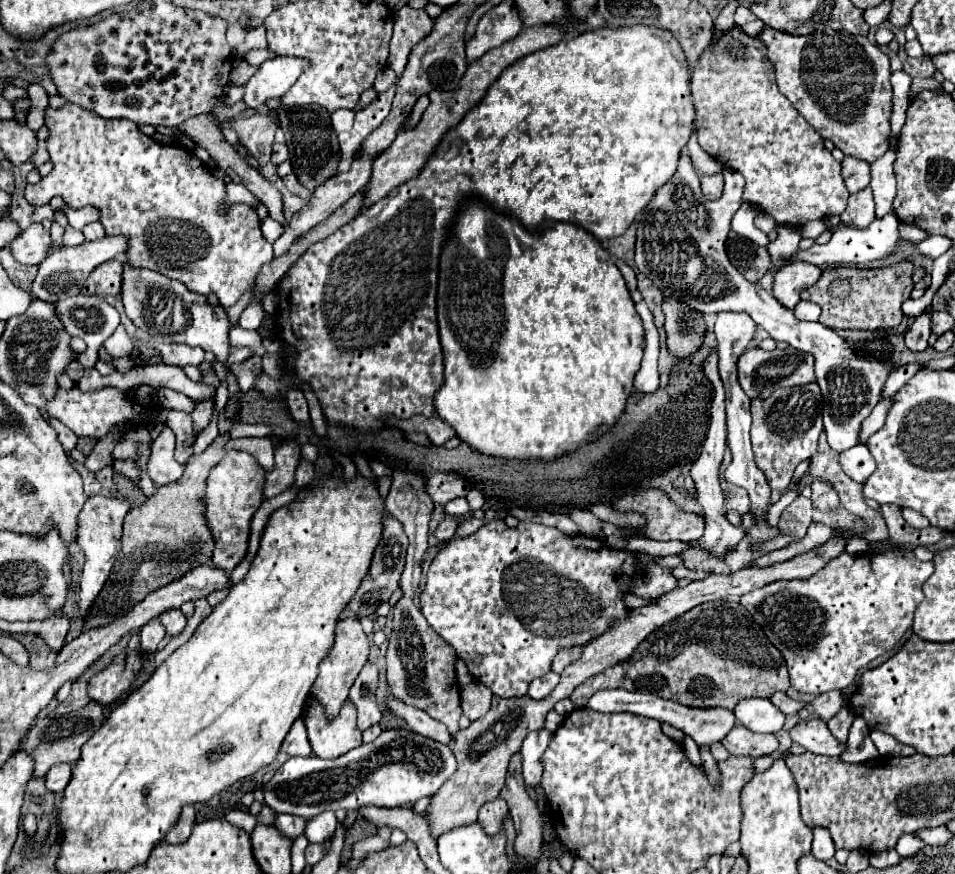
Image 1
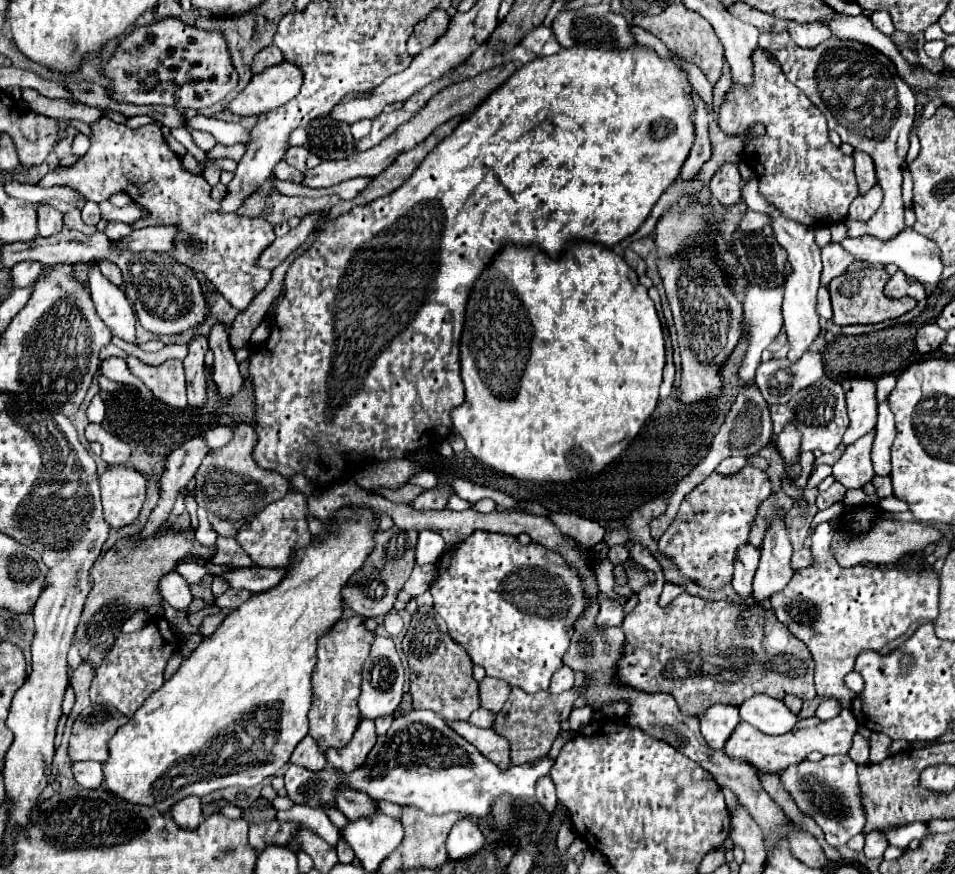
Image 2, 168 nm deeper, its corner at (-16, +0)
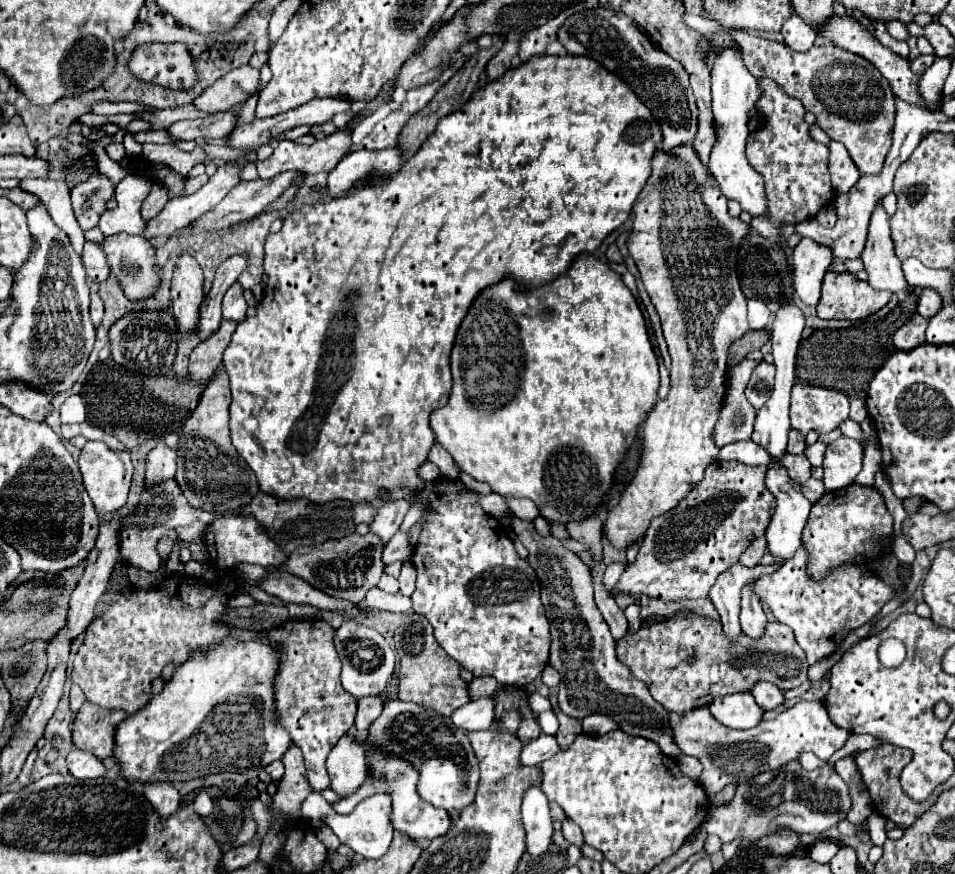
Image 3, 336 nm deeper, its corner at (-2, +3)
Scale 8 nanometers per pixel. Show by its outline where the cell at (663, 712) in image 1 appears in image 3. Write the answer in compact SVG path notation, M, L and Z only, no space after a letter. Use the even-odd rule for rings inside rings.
M680 756L678 758L678 766L682 770L682 774L686 774L688 778L692 778L694 782L698 782L700 772L702 772L702 764L698 762L698 758L690 758L690 756Z

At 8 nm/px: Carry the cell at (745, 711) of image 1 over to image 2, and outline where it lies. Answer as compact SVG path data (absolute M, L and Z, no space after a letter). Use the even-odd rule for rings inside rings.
M756 695L744 701L744 705L738 707L742 721L754 725L766 735L782 735L788 733L798 717L786 707L784 701L768 697L768 695Z

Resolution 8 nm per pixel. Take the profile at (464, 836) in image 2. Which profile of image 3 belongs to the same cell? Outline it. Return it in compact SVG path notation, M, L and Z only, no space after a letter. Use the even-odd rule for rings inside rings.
M376 750L374 754L366 754L366 758L368 758L370 774L376 776L376 778L382 778L390 788L390 792L388 792L390 798L392 798L390 822L392 822L394 830L404 832L410 838L428 838L428 840L442 836L442 834L446 834L446 830L450 830L450 820L448 820L446 810L434 808L430 802L424 802L422 798L418 798L416 784L418 784L420 774L418 774L414 764L410 764L408 760L404 760L396 754L386 754L386 752L380 752L380 750Z

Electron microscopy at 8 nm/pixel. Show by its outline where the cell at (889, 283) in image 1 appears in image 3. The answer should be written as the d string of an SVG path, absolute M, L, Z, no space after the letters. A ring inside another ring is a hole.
M828 272L816 310L822 320L860 320L878 312L890 298L890 292L876 292L854 274Z

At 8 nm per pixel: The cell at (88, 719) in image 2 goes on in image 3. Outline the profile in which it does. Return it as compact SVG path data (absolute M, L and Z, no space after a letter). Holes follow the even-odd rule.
M84 702L72 724L72 738L76 748L92 752L100 760L114 754L116 726L126 718L124 710L108 710Z

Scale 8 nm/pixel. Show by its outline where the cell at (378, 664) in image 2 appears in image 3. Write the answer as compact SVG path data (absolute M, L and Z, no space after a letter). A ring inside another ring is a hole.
M344 620L334 634L334 646L342 662L342 686L356 698L382 694L394 672L394 650L376 630L358 620Z

